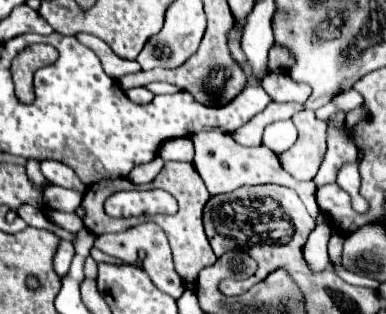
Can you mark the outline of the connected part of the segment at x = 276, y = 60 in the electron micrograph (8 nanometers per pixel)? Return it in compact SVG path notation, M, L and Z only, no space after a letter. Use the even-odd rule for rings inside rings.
M273 43L273 47L269 49L269 61L267 61L269 71L275 71L275 73L287 71L293 63L295 63L293 53L287 47L283 47L279 43Z

